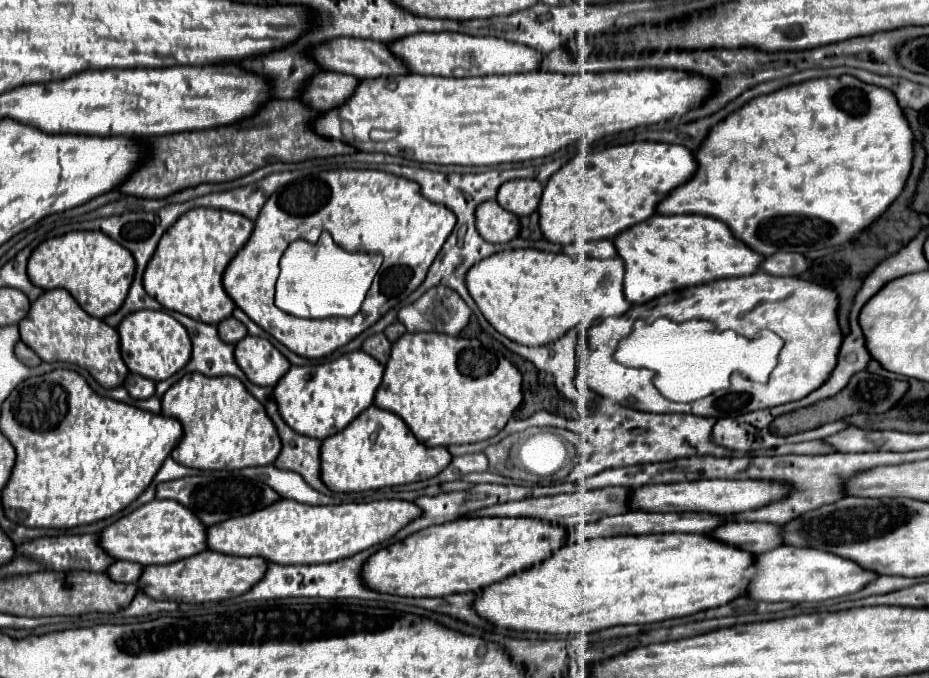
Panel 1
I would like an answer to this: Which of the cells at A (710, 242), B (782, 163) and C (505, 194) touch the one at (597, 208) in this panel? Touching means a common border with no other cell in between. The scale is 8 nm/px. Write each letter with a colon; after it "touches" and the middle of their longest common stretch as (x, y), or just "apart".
A: touches (633, 225)
B: touches (682, 183)
C: touches (540, 199)

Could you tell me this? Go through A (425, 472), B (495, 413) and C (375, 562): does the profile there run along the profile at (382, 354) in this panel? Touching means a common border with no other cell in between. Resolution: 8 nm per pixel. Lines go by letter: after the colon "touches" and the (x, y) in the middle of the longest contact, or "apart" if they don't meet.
A: apart
B: touches (390, 353)
C: apart

